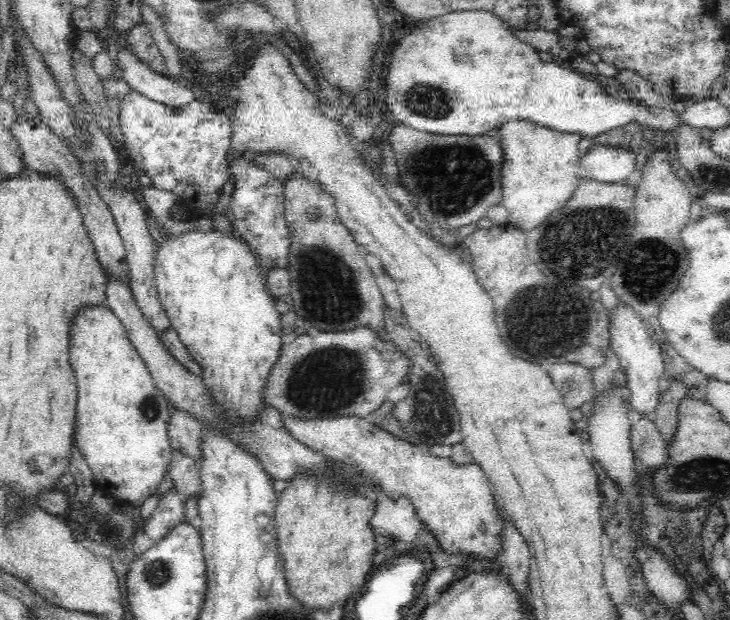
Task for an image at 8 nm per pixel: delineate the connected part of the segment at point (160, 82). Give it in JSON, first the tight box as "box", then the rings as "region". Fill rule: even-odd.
{"box":[117,47,196,111],"region":[[[121,47],[117,56],[124,69],[123,79],[130,89],[147,96],[153,102],[158,102],[174,111],[180,111],[196,100],[192,90],[172,81],[168,76],[151,71],[145,64],[136,60],[128,49]]]}

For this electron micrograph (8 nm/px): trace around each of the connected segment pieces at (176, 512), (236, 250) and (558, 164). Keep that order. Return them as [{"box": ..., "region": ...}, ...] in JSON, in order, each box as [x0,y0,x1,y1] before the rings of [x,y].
[{"box":[140,487,184,543],"region":[[[171,487],[140,528],[154,543],[158,542],[169,530],[182,522],[184,512],[184,502],[176,494],[176,487]]]},{"box":[153,227,283,421],"region":[[[216,227],[212,232],[186,230],[186,232],[182,232],[180,236],[174,236],[174,234],[166,235],[166,238],[157,245],[153,265],[155,268],[156,290],[162,301],[162,305],[164,305],[164,310],[167,312],[168,317],[170,317],[171,328],[178,333],[186,350],[194,356],[194,360],[202,367],[202,378],[207,382],[208,387],[210,387],[212,395],[216,397],[216,401],[219,402],[220,406],[226,407],[228,414],[231,414],[231,418],[234,419],[234,421],[243,421],[244,419],[250,418],[252,414],[256,414],[260,410],[261,404],[264,403],[261,397],[261,388],[264,386],[264,381],[268,378],[270,370],[272,370],[272,365],[279,357],[280,347],[283,344],[281,342],[281,336],[283,335],[281,331],[281,320],[279,312],[275,309],[275,299],[267,291],[265,285],[266,273],[257,263],[254,253],[250,250],[248,244],[244,243],[235,233],[220,232],[217,231]]]},{"box":[499,119,581,234],"region":[[[516,119],[500,127],[499,135],[505,155],[501,203],[508,211],[508,224],[528,234],[552,212],[564,208],[578,188],[581,177],[578,143],[581,137]]]}]

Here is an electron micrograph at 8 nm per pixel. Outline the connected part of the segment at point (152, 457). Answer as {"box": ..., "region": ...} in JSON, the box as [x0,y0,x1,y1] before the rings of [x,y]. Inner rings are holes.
{"box":[68,305,173,509],"region":[[[82,305],[69,320],[68,350],[78,380],[76,436],[74,442],[92,470],[97,492],[112,497],[123,506],[138,509],[159,487],[168,472],[173,448],[168,438],[169,400],[155,387],[144,359],[128,338],[121,320],[108,306]]]}

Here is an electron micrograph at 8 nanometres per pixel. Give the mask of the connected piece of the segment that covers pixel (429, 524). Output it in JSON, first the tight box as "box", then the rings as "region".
{"box":[281,414,501,561],"region":[[[281,414],[281,421],[283,427],[287,430],[287,433],[294,439],[300,442],[300,444],[306,445],[308,448],[315,450],[316,452],[322,454],[324,457],[332,457],[336,461],[344,463],[344,466],[350,469],[358,469],[362,471],[364,475],[371,478],[372,481],[378,482],[381,488],[381,492],[384,492],[384,497],[408,497],[412,501],[414,510],[417,514],[417,518],[422,522],[422,526],[426,526],[428,530],[432,530],[432,533],[436,534],[436,539],[438,539],[439,547],[442,547],[444,551],[450,550],[450,553],[460,553],[463,554],[462,561],[467,560],[467,557],[472,556],[476,560],[494,560],[498,558],[499,550],[501,546],[499,545],[499,520],[497,520],[497,510],[498,505],[496,505],[496,499],[494,499],[494,494],[490,488],[490,481],[487,475],[483,473],[481,467],[478,464],[470,463],[466,465],[456,464],[450,457],[434,457],[430,455],[429,452],[422,452],[420,446],[415,444],[410,444],[404,439],[395,438],[392,435],[392,430],[390,433],[385,430],[385,427],[377,426],[371,418],[359,417],[353,414],[349,415],[336,415],[333,417],[312,417],[312,418],[300,418],[292,414]]]}

